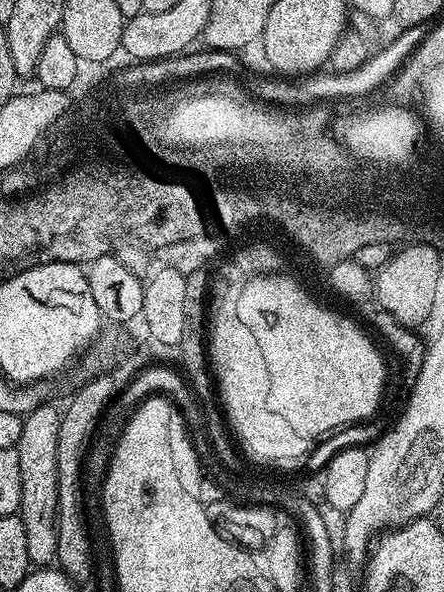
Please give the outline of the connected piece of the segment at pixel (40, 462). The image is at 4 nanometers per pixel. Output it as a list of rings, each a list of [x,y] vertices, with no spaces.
[[[51,403],[39,405],[24,417],[22,439],[16,444],[18,471],[22,471],[22,499],[19,517],[26,527],[26,551],[30,551],[33,566],[48,567],[55,562],[58,535],[58,427],[61,410]]]

